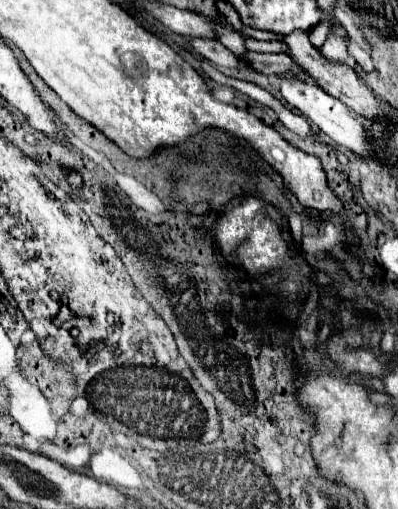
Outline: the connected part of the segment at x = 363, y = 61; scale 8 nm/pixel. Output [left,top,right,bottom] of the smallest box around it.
[347,41,373,73]

